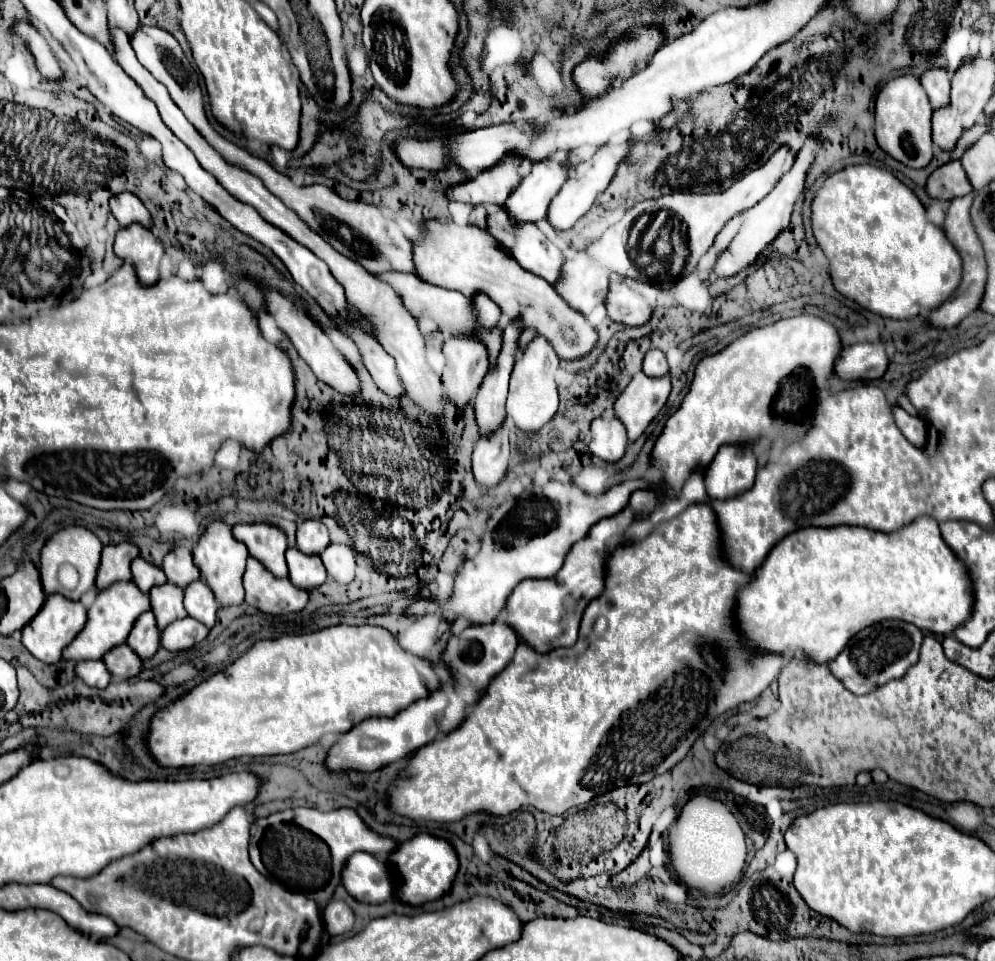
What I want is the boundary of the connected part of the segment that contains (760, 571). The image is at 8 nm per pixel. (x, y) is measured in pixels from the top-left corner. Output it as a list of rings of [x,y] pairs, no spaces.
[[[917,516],[917,520],[913,520],[913,524],[907,524],[905,528],[899,528],[897,532],[877,532],[877,530],[869,530],[869,528],[859,528],[859,526],[837,526],[837,528],[803,528],[797,532],[791,532],[789,536],[785,536],[785,540],[781,540],[777,544],[777,548],[773,548],[773,552],[769,552],[769,556],[765,558],[765,564],[761,564],[761,568],[757,568],[753,572],[753,580],[745,586],[741,586],[737,590],[737,612],[733,612],[737,616],[737,630],[743,638],[743,642],[751,648],[755,648],[757,652],[763,654],[779,654],[779,656],[799,656],[805,658],[809,662],[817,662],[817,664],[829,664],[829,660],[833,660],[843,646],[849,642],[849,638],[853,634],[857,634],[861,628],[879,622],[881,618],[895,618],[895,620],[903,620],[909,624],[915,624],[921,630],[931,630],[935,634],[953,634],[953,630],[963,624],[973,608],[973,588],[969,584],[969,574],[967,568],[963,566],[963,562],[949,550],[949,546],[945,546],[941,532],[939,532],[939,524],[935,520],[929,520],[929,516]]]

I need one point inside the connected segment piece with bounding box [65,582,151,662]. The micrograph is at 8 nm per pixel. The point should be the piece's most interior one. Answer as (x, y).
(111, 617)

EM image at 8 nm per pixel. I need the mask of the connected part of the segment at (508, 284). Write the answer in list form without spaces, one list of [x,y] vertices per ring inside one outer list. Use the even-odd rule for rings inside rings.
[[[427,222],[423,228],[423,242],[413,242],[413,246],[415,266],[425,282],[457,290],[469,298],[475,292],[485,292],[503,310],[505,320],[521,318],[521,322],[535,330],[535,334],[551,340],[561,360],[583,358],[595,348],[599,336],[587,318],[565,304],[551,284],[505,256],[495,238],[485,230],[477,226],[457,226],[455,222]]]

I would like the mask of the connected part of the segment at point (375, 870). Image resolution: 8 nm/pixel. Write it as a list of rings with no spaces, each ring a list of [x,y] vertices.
[[[357,852],[347,860],[341,870],[341,882],[349,896],[365,904],[387,902],[395,890],[387,862],[379,862],[367,852]]]

